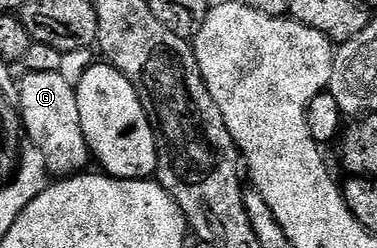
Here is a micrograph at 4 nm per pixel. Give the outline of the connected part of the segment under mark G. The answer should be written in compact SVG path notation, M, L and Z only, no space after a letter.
M30 71L24 77L26 79L22 78L19 83L19 114L28 142L45 155L50 176L72 177L84 172L91 156L79 121L74 84L68 83L60 71Z

